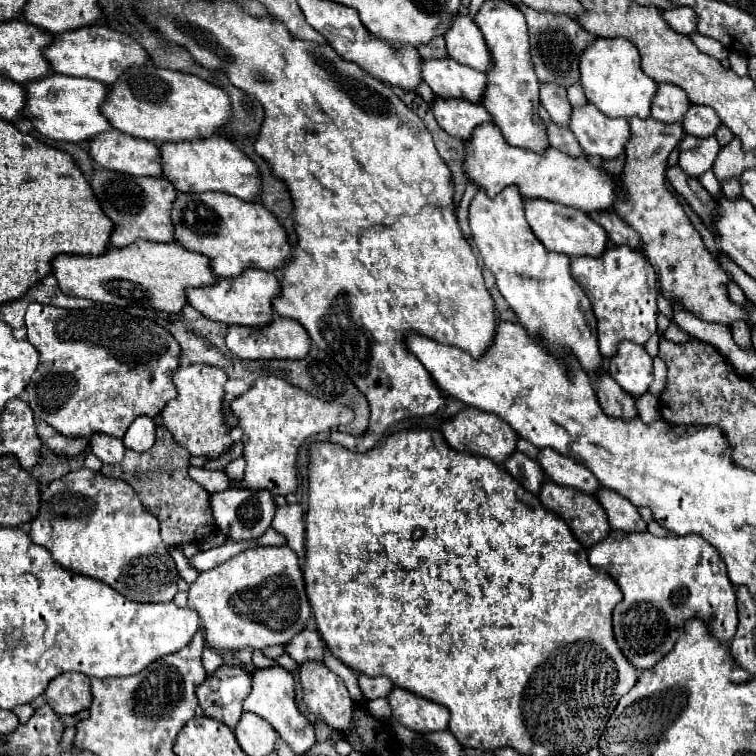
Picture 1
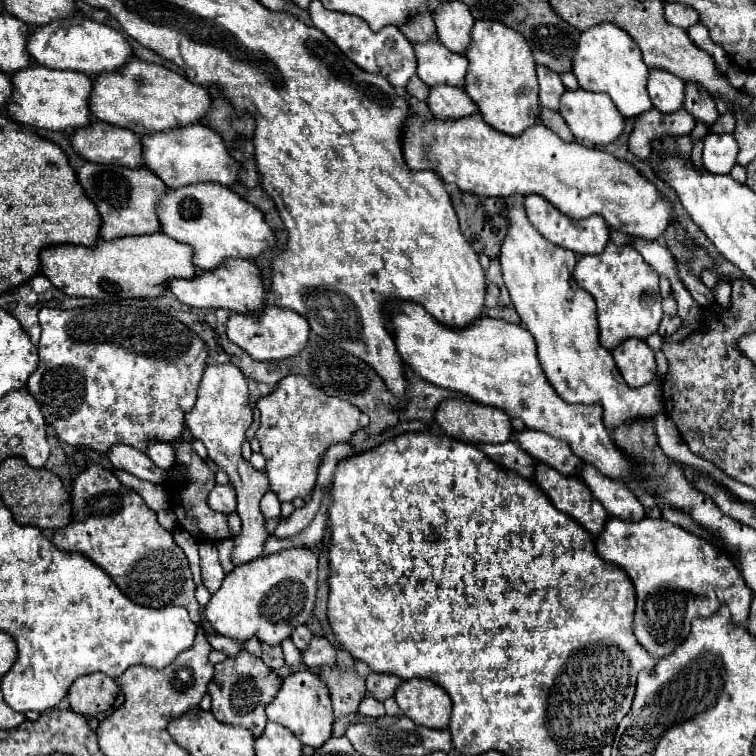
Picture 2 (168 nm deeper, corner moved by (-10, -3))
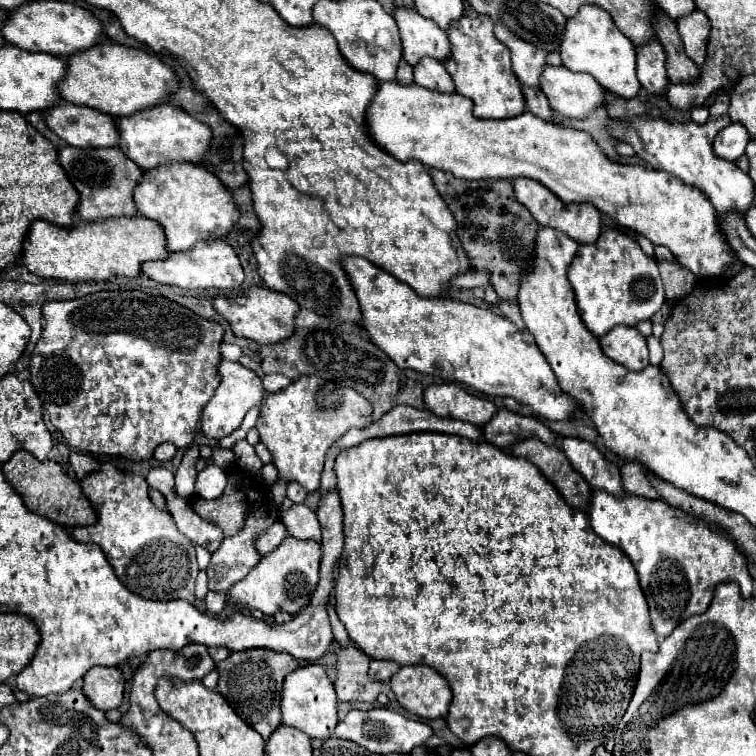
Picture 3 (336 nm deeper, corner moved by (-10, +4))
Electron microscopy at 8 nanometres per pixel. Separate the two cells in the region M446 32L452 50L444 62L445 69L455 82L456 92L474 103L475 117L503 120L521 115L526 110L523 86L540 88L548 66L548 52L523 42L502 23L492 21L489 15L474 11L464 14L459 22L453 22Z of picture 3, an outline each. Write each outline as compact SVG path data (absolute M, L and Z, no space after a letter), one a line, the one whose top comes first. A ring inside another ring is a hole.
M470 11L446 32L452 50L445 69L455 82L456 92L474 103L475 117L503 120L521 115L526 110L523 86L512 69L511 50L497 39L491 17Z
M494 22L494 33L497 39L511 50L512 69L522 86L538 90L542 84L544 70L548 66L548 52L523 42L523 39L511 34L502 23Z

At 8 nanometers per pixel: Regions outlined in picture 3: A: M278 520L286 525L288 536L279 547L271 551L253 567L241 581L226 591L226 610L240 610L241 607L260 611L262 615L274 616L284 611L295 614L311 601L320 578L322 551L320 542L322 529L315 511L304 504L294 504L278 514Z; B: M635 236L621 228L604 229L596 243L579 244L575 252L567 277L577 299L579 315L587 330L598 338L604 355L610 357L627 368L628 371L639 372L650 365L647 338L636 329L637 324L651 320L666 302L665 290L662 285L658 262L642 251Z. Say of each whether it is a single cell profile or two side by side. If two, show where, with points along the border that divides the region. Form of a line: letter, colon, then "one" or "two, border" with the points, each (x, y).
A: two, border (288, 536), (292, 535), (303, 539), (312, 538), (319, 543)
B: two, border (635, 327), (625, 325), (614, 326), (598, 338)

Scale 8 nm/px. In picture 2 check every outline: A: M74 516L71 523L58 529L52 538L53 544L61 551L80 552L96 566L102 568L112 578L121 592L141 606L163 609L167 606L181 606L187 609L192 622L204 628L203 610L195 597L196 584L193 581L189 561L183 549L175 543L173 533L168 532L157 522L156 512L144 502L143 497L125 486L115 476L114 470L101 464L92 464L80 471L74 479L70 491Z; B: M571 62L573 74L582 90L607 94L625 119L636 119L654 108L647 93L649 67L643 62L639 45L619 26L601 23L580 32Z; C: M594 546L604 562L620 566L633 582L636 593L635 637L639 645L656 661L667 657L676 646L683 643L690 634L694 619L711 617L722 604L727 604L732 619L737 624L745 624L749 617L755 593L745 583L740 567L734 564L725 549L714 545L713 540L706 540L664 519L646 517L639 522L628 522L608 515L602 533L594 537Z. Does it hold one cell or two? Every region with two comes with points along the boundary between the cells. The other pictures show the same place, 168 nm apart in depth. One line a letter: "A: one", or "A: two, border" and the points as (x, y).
A: one
B: one
C: one

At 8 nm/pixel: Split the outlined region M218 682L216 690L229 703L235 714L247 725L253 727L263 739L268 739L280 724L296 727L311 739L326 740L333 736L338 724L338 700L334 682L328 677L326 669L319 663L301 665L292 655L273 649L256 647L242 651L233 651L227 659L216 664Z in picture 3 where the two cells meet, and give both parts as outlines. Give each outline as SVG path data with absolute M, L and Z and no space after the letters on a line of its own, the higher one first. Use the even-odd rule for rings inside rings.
M256 647L233 651L227 659L216 664L218 671L216 690L229 703L235 714L266 740L281 724L280 688L283 680L299 666L299 662L292 655L269 648Z
M312 662L295 668L288 673L280 688L280 718L282 725L296 727L311 739L326 740L333 736L338 724L338 700L334 682L328 677L326 669Z

